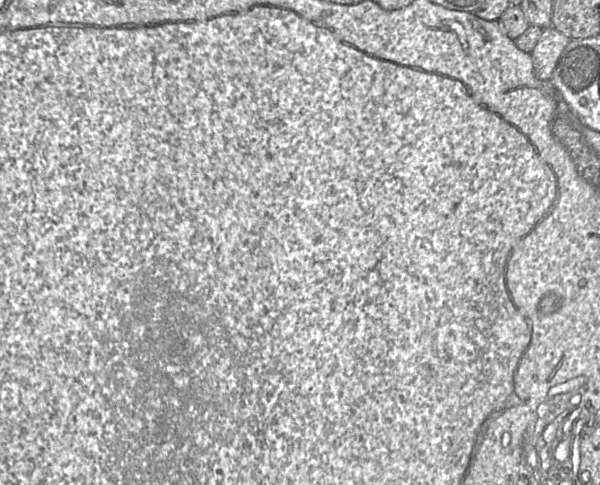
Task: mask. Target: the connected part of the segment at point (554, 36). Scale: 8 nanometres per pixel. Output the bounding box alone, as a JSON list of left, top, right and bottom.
[532,27,570,80]

